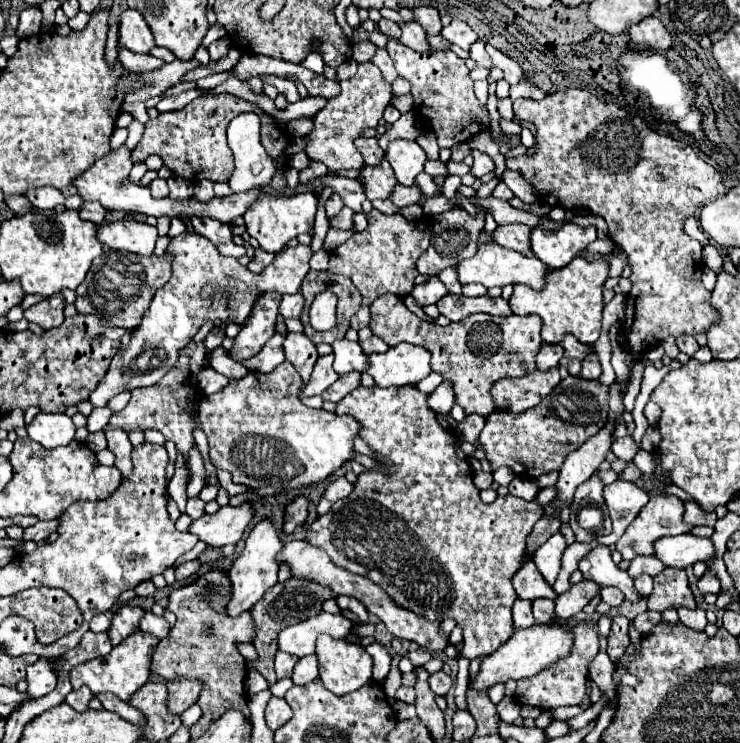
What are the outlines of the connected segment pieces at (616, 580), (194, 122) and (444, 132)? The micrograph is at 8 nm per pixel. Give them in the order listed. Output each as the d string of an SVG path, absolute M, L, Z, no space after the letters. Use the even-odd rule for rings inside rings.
M596 545L594 549L590 549L588 555L580 559L578 569L582 571L584 579L598 581L600 587L606 587L606 585L618 587L624 593L624 597L632 603L638 603L642 599L634 587L634 581L626 575L626 571L620 571L614 565L610 557L610 549L606 545Z
M202 95L179 111L160 113L156 119L150 119L145 124L142 140L132 151L132 161L144 161L148 155L156 153L164 159L166 167L174 175L184 177L188 181L228 181L234 171L234 155L226 143L226 127L236 115L244 111L252 111L260 117L264 149L272 157L282 155L286 145L290 145L290 133L286 129L284 133L278 127L274 127L272 117L264 113L258 105L248 103L236 95ZM156 125L160 127L156 129Z
M396 39L388 41L386 51L390 53L398 75L410 81L414 111L416 115L420 115L422 127L436 133L440 147L452 147L458 141L464 143L480 131L490 133L488 109L478 103L472 89L472 79L468 75L468 67L454 51L430 51L422 55L398 45Z

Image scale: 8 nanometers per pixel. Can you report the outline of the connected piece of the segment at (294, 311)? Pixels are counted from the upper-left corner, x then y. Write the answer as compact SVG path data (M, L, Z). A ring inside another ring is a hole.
M296 293L296 295L284 295L282 303L280 303L280 315L284 319L300 319L302 305L304 305L304 299L302 299L300 293Z

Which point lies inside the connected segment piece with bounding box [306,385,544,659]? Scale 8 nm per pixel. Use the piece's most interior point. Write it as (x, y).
(421, 532)

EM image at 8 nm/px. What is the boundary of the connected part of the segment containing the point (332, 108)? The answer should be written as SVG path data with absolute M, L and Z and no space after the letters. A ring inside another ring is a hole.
M358 63L358 71L352 79L340 81L340 95L328 99L326 107L320 109L314 117L314 129L306 135L306 155L314 161L322 161L328 169L360 169L364 159L358 153L354 141L364 129L374 129L382 119L382 111L392 101L392 89L382 79L380 71L372 63Z

